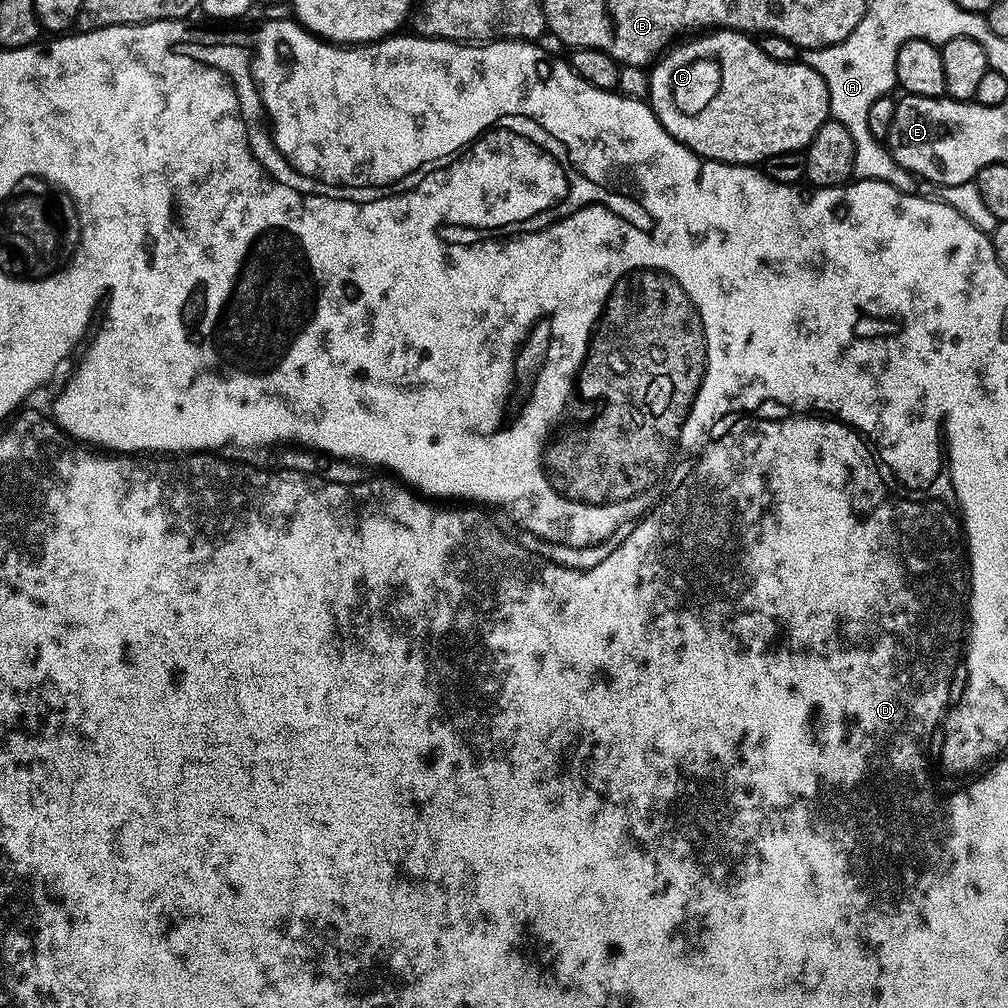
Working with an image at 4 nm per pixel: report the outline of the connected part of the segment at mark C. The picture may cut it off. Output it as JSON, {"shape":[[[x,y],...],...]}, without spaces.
{"shape":[[[712,30],[688,39],[692,38],[685,44],[673,43],[651,65],[648,77],[647,103],[660,125],[679,144],[685,144],[703,159],[745,166],[759,165],[774,154],[807,149],[814,134],[830,118],[826,82],[809,64],[783,64],[766,58],[751,35],[735,30]]]}

